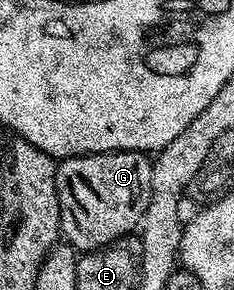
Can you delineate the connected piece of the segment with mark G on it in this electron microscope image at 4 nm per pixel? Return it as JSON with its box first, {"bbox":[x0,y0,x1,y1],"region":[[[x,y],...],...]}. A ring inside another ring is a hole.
{"bbox":[56,151,152,253],"region":[[[108,151],[104,155],[73,155],[58,163],[56,193],[60,201],[61,234],[79,253],[117,244],[142,222],[152,193],[151,156],[141,151]]]}

